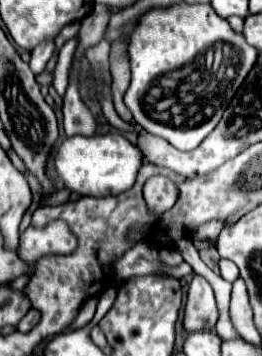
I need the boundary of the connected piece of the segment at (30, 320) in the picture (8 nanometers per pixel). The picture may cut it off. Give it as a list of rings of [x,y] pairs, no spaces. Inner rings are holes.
[[[30,310],[22,320],[20,320],[20,324],[18,324],[18,330],[20,332],[30,332],[36,324],[38,324],[38,318],[40,318],[40,314],[38,314],[38,310]]]

